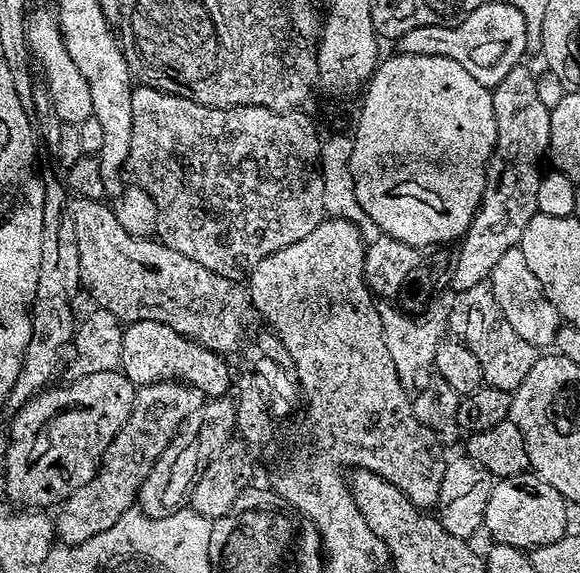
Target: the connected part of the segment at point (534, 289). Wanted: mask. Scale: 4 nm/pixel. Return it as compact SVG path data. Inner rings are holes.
M519 247L506 249L494 265L490 276L494 299L498 301L498 309L502 309L502 317L510 321L510 325L525 341L530 341L538 349L548 349L556 342L556 335L562 326L562 320L555 305L546 297L538 277L534 277L534 269L526 265L526 256Z

